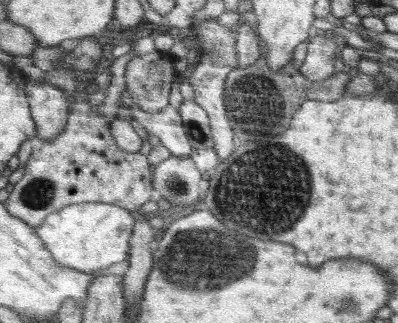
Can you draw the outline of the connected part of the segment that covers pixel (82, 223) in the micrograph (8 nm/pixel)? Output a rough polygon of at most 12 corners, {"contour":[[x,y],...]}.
{"contour":[[74,204],[35,228],[59,266],[126,261],[135,218]]}

